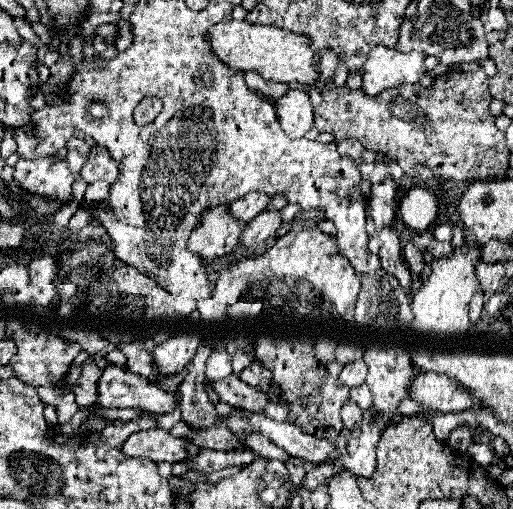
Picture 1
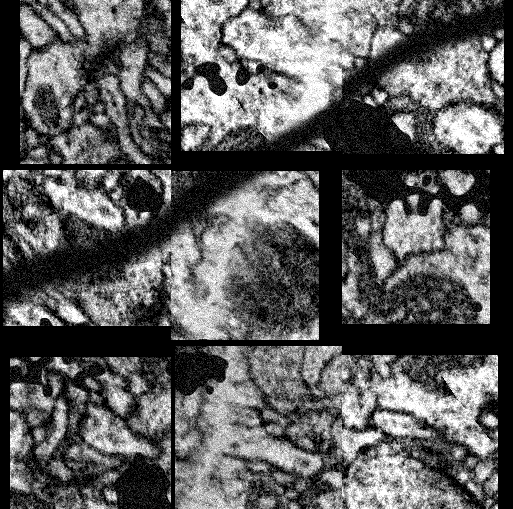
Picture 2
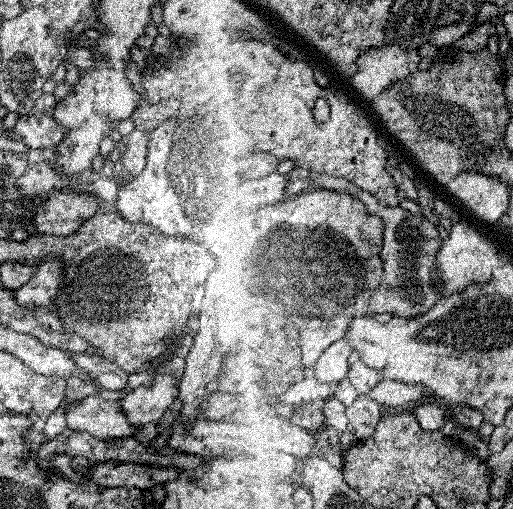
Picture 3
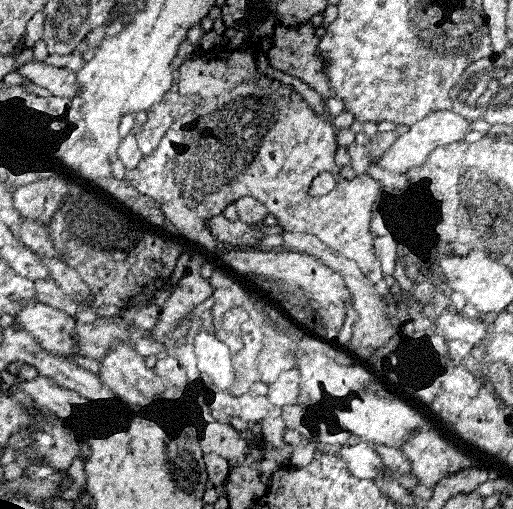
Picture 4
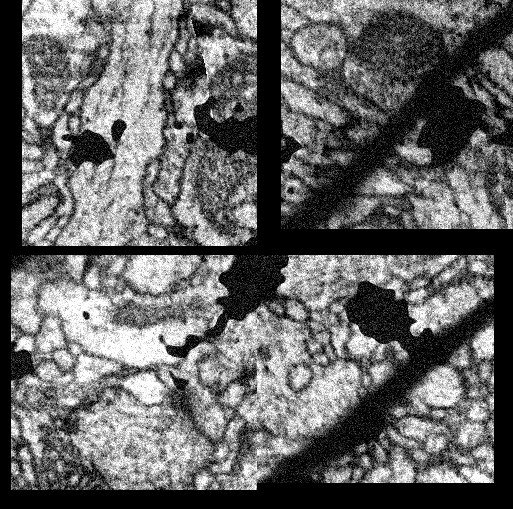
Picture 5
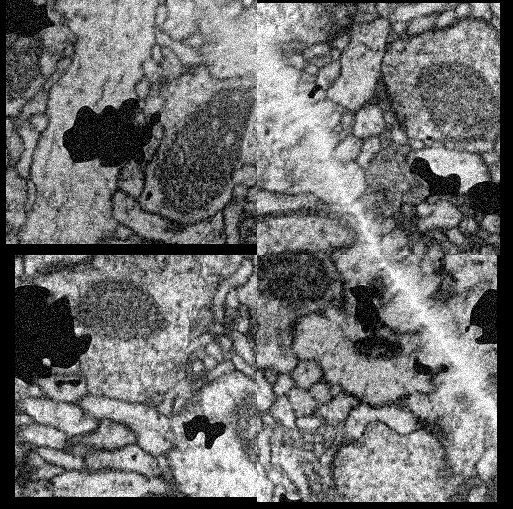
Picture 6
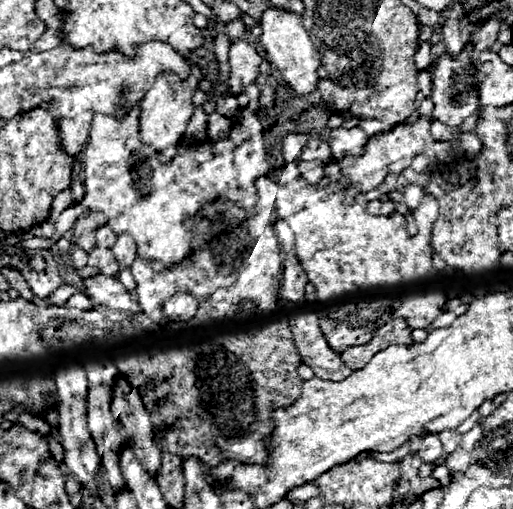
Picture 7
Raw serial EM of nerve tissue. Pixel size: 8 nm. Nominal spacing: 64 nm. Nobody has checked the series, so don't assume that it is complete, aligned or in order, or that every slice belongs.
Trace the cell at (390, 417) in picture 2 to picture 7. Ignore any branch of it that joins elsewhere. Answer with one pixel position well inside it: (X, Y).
(82, 234)

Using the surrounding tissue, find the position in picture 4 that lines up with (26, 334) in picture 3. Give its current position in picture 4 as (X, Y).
(18, 234)

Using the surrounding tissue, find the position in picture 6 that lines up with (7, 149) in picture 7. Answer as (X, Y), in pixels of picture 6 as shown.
(405, 476)

